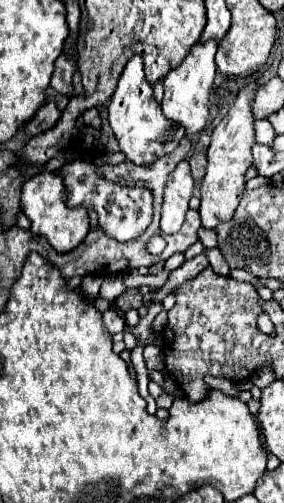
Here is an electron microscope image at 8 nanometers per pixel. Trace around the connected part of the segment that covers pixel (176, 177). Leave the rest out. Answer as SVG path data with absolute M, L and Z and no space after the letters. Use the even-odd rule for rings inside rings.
M181 161L173 173L169 173L169 181L165 185L165 203L161 211L161 231L171 235L177 233L183 225L185 213L189 209L189 199L193 193L193 177L189 171L189 163Z

